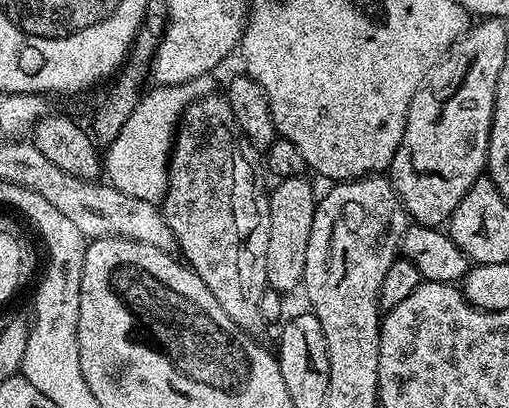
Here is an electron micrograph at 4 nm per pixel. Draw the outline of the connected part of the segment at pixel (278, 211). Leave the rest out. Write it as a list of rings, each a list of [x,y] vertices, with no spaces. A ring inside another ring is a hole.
[[[309,177],[284,178],[268,194],[270,199],[270,227],[266,245],[266,284],[279,292],[298,290],[304,276],[304,256],[308,256],[308,236],[312,236],[312,220],[316,193],[310,187]]]

